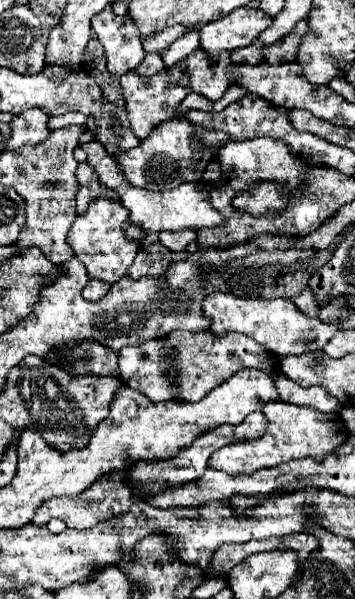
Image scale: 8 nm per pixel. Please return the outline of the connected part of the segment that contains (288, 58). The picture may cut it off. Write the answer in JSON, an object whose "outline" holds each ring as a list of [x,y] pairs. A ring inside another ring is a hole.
{"outline":[[[300,20],[296,28],[284,36],[282,40],[270,44],[264,50],[264,60],[268,64],[284,64],[284,62],[296,62],[296,54],[302,42],[302,36],[308,32],[308,20]]]}

